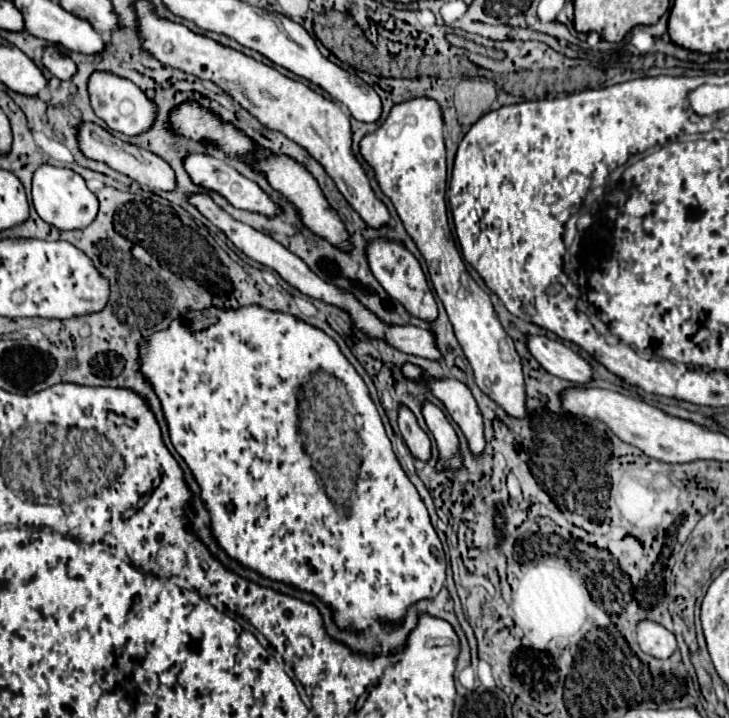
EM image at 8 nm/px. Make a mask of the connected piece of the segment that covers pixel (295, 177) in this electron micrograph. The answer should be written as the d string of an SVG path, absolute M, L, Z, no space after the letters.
M278 156L276 158L270 158L270 160L264 160L260 164L254 164L256 170L264 172L268 182L280 190L290 202L294 202L298 206L298 210L302 212L302 222L312 230L316 232L318 236L324 236L330 244L340 244L340 248L348 248L348 240L344 240L344 236L348 236L344 232L344 224L342 220L336 216L336 212L330 208L330 204L326 202L324 194L320 192L318 184L314 182L314 178L304 172L304 168L300 168L300 164L292 164L292 160L280 160Z

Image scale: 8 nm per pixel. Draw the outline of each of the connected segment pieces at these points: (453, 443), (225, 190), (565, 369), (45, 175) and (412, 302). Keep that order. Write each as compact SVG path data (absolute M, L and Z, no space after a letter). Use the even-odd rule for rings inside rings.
M422 402L422 414L424 414L424 420L432 432L432 436L436 438L436 444L438 444L438 450L440 450L440 462L438 462L438 468L460 468L462 466L462 460L460 460L460 454L458 454L458 436L454 432L454 428L450 426L450 422L446 420L444 412L434 406L432 402Z
M190 154L186 160L184 160L184 168L190 176L190 180L196 184L196 186L202 186L206 190L214 190L218 192L220 196L224 196L234 208L240 208L240 210L248 210L248 212L254 212L254 214L264 214L264 216L280 216L282 214L282 208L252 180L248 180L246 176L242 176L240 172L236 172L226 160L222 158L214 158L214 156L208 156L208 154Z
M530 336L528 348L542 368L558 378L576 384L588 384L594 378L592 366L562 342L554 342L546 336Z
M42 164L40 168L36 168L34 178L32 178L32 204L38 212L38 216L60 228L60 230L76 230L76 228L84 228L88 226L98 212L98 200L94 196L94 192L90 192L86 188L86 182L80 174L76 174L74 170L68 168L56 168L50 164Z
M376 238L376 240L368 242L366 244L366 260L370 264L372 274L382 284L382 288L392 298L396 298L400 304L404 304L404 308L410 314L414 314L422 320L428 320L428 322L438 316L436 300L434 300L434 296L428 288L428 282L426 282L426 276L422 272L420 262L400 242L394 242L394 240L388 240L388 238Z

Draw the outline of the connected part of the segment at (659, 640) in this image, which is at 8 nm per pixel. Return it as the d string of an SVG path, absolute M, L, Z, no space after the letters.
M652 620L638 622L636 634L638 634L638 646L654 658L668 658L676 650L674 634L658 622Z

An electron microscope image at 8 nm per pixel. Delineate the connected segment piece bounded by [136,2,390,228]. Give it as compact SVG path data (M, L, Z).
M138 2L136 10L140 34L144 36L144 48L152 52L160 62L184 70L188 74L194 74L202 80L214 82L216 86L224 88L236 102L240 102L248 112L252 112L266 128L278 130L296 144L300 144L302 148L306 148L334 178L342 196L362 216L362 220L368 226L380 228L390 220L388 208L384 206L382 200L376 198L374 190L370 188L366 170L352 152L352 126L350 112L346 108L342 112L342 108L336 102L326 100L306 84L280 74L272 66L256 62L254 58L248 58L232 48L220 46L218 42L206 36L198 36L182 24L156 18L148 2Z

